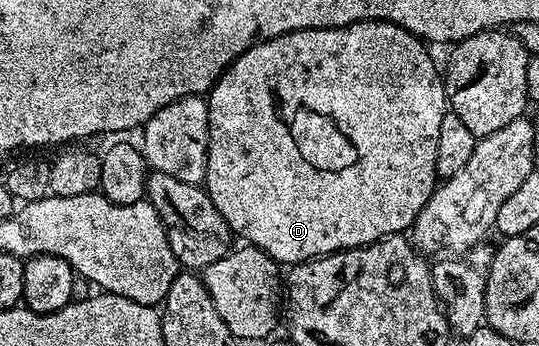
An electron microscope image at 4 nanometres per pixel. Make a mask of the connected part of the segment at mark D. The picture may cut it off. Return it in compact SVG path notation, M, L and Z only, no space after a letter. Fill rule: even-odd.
M370 20L368 22L356 22L350 26L332 26L331 28L319 28L318 30L296 30L290 34L280 34L266 42L254 42L251 48L247 48L232 64L230 64L220 78L217 79L213 89L207 95L209 104L209 147L207 148L207 172L203 189L211 196L215 208L227 220L229 229L233 231L238 239L244 240L248 245L257 246L267 256L271 257L278 264L296 264L298 262L310 262L312 258L322 258L324 254L334 254L337 250L353 250L356 246L369 246L373 242L379 242L382 238L400 235L412 227L413 221L419 216L419 212L427 204L427 200L433 195L439 179L435 172L435 148L439 144L439 124L443 124L443 116L447 112L447 99L445 96L445 84L442 71L439 66L433 63L429 55L430 47L422 39L396 26L393 22L379 22Z

